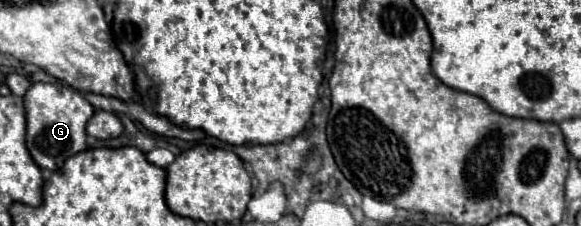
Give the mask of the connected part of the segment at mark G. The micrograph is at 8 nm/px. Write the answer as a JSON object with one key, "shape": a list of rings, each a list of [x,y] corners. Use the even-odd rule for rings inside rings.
{"shape":[[[32,83],[24,95],[24,107],[28,119],[26,147],[38,167],[56,171],[68,157],[86,149],[86,123],[94,115],[94,107],[82,97],[80,91],[68,85]]]}

